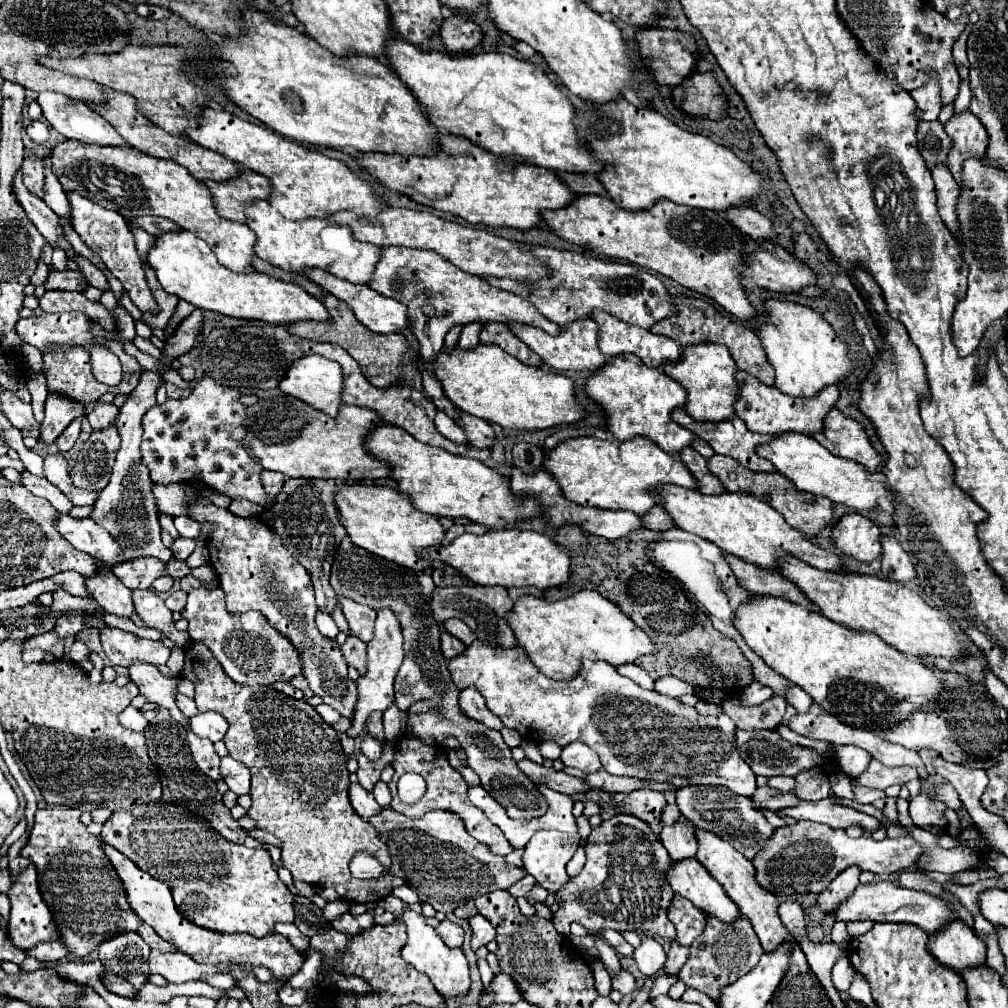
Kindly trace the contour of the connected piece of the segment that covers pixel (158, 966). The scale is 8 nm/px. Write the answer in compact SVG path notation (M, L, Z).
M151 950L149 956L151 974L163 976L167 982L187 982L187 980L203 980L207 974L219 974L221 970L233 970L237 966L229 964L199 964L191 956L183 952L161 952Z

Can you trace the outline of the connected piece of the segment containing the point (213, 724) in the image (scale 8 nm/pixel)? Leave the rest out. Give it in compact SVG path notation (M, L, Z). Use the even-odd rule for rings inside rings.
M213 710L199 712L197 716L189 718L189 726L199 738L207 738L211 742L221 740L225 736L225 730L227 730L225 718Z

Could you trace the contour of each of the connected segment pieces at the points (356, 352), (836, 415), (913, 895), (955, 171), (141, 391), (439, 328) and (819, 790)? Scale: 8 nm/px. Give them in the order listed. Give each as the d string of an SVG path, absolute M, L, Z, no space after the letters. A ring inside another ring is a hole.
M327 294L323 300L325 308L331 314L331 322L297 322L297 324L289 324L287 330L291 334L297 334L299 338L307 338L307 340L315 340L315 342L329 342L329 344L339 344L341 348L345 348L361 366L365 378L377 386L377 388L387 388L387 386L395 386L401 380L401 372L403 372L403 356L409 350L409 342L403 334L375 334L369 328L365 328L353 314L353 310L339 298Z
M833 408L825 416L823 432L815 434L813 438L833 456L855 460L869 472L875 472L881 464L881 454L873 448L865 428L857 420L847 418L839 408Z
M893 882L859 884L857 890L855 890L855 894L835 910L835 918L843 920L843 922L849 922L849 920L909 922L909 924L921 926L927 934L937 934L937 932L945 930L953 920L959 920L957 912L941 896L909 890L909 888L903 888L899 884L893 884Z
M971 110L953 114L945 122L945 132L953 140L947 156L947 166L953 178L961 182L961 162L969 158L969 154L985 154L989 136L985 134L985 128L977 120L977 116L971 114Z
M143 370L137 388L131 392L129 400L119 408L117 418L119 418L119 432L121 432L121 448L115 458L111 480L99 494L97 502L93 504L91 518L99 526L109 530L109 534L113 534L113 538L117 538L121 546L125 546L125 558L121 558L123 562L139 558L139 556L153 556L153 558L161 558L163 562L169 562L173 556L171 550L165 548L161 542L157 506L151 494L153 482L149 478L149 470L141 466L141 450L139 450L141 434L143 434L141 418L145 410L149 410L149 406L155 404L155 392L157 392L159 382L161 382L161 376L157 374L157 370Z
M383 248L381 262L377 264L377 270L373 274L373 284L369 284L373 290L377 290L383 296L397 298L399 302L405 302L409 308L409 320L411 328L421 344L421 358L425 360L423 374L423 388L427 396L433 400L433 404L439 410L445 410L451 418L455 418L455 406L449 398L445 398L441 382L437 382L435 372L427 368L427 364L433 364L437 360L437 354L443 348L443 338L455 324L469 324L469 322L503 322L503 324L527 324L545 330L551 336L557 336L561 332L561 326L547 320L537 308L531 306L525 298L499 290L485 282L485 278L469 274L453 266L449 260L437 256L437 252L429 250L413 250L413 248ZM407 268L407 274L397 278L395 270Z
M809 770L797 776L795 796L801 800L825 800L831 796L831 784L823 770Z

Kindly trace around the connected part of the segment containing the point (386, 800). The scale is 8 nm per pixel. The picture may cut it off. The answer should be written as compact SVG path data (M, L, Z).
M379 780L379 782L375 784L375 788L373 788L373 796L375 796L375 800L377 800L381 806L389 806L389 804L391 804L391 792L389 792L387 782Z

